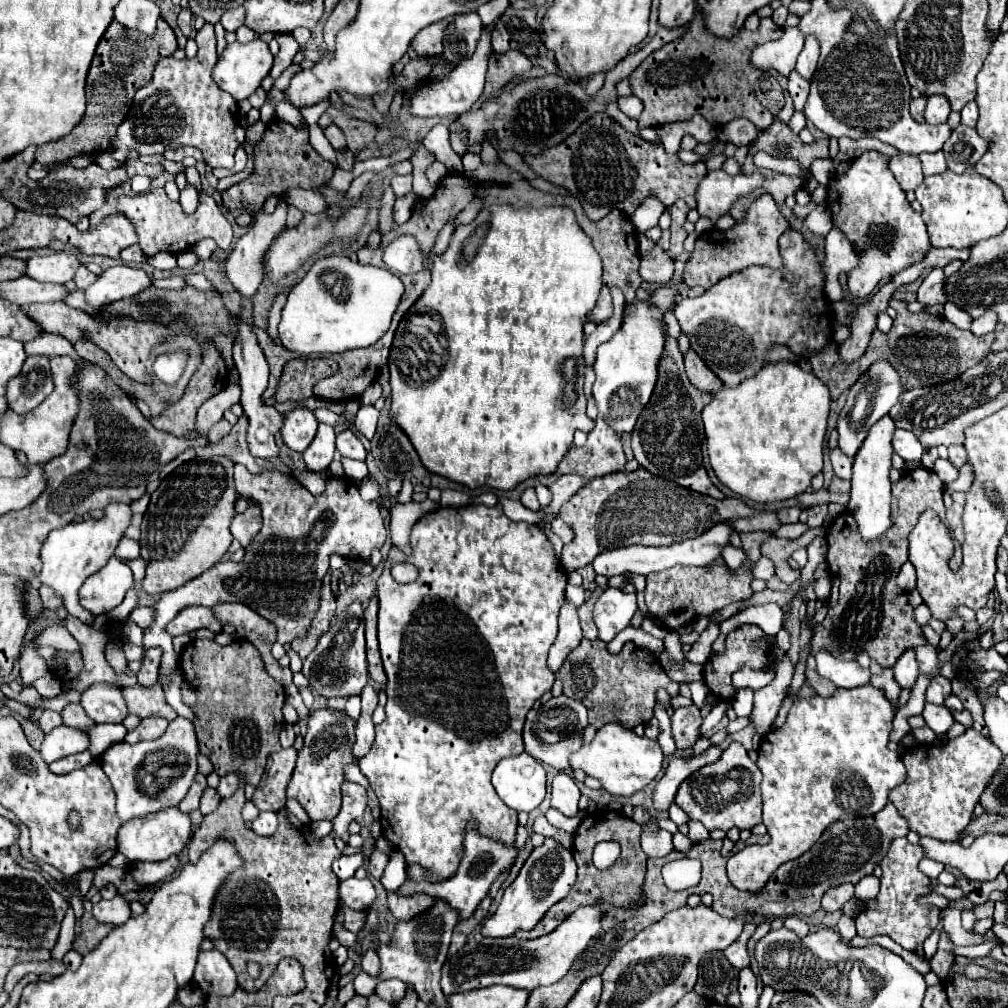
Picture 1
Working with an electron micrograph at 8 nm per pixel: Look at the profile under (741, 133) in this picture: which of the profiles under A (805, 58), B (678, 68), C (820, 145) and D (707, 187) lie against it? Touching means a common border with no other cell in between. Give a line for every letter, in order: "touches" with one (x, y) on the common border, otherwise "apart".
A: apart
B: touches (743, 117)
C: touches (756, 139)
D: apart

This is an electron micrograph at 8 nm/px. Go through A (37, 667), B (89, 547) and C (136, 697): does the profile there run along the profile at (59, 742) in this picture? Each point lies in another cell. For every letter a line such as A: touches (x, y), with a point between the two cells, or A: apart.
A: apart
B: apart
C: apart

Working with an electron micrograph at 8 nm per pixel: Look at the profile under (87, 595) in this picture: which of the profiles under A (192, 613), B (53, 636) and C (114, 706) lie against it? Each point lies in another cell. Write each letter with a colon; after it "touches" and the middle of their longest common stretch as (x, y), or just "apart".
A: apart
B: apart
C: apart

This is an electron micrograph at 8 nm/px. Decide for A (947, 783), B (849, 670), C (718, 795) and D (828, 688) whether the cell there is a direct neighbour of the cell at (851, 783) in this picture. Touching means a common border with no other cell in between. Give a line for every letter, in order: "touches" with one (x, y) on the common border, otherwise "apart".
A: touches (901, 782)
B: touches (854, 687)
C: touches (760, 790)
D: touches (826, 696)

